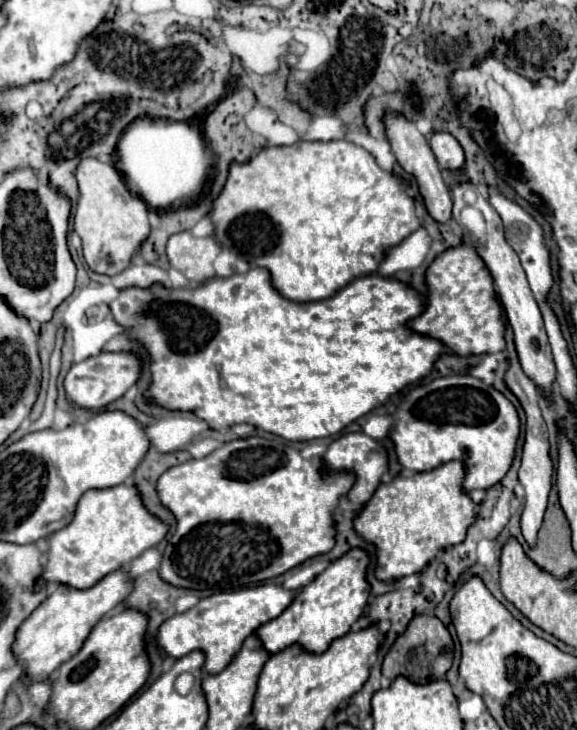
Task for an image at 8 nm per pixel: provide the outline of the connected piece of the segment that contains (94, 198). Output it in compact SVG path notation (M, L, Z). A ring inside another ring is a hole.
M88 157L88 165L78 165L74 171L78 181L78 203L74 215L74 231L82 239L82 255L88 267L102 275L116 275L130 265L138 245L148 237L148 205L126 189L124 179L114 165Z

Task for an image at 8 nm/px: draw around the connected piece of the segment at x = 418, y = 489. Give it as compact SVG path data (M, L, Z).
M448 461L426 473L394 477L390 483L380 483L352 525L376 549L376 579L392 581L420 573L438 549L462 543L470 521L474 521L474 507L476 503L462 493L462 461Z

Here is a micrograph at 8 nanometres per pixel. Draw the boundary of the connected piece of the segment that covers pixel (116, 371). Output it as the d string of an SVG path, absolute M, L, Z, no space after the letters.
M100 353L96 357L84 359L70 367L64 377L64 391L66 399L78 409L104 409L108 403L120 399L138 379L140 375L140 361L132 353Z

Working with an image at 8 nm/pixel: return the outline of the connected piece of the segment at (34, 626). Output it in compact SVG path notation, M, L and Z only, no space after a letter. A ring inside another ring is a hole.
M124 569L106 575L90 589L80 591L68 585L60 585L16 631L12 653L22 665L24 679L28 679L28 683L48 679L58 669L58 665L62 665L62 661L68 661L74 657L74 653L78 653L82 641L86 641L98 619L120 605L130 595L130 591L132 581L126 581Z

